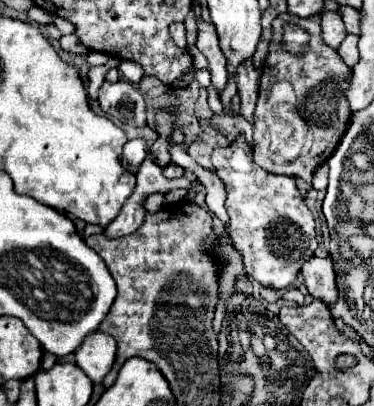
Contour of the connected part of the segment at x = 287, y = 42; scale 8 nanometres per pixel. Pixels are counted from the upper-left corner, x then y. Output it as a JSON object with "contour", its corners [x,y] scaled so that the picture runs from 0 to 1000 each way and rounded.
{"contour":[[[786,59],[759,74],[759,118],[775,128],[807,128],[813,108],[824,108],[824,84],[807,69],[791,69]]]}

